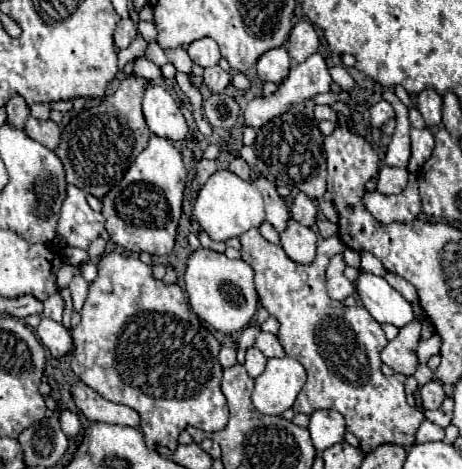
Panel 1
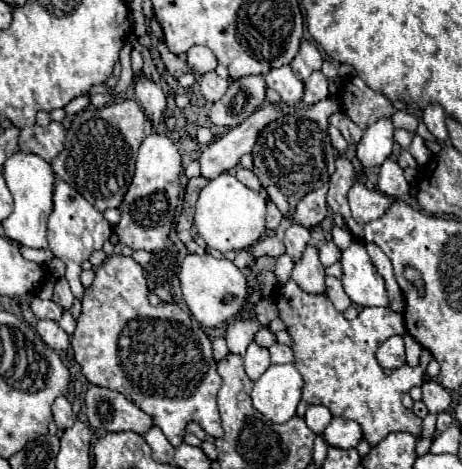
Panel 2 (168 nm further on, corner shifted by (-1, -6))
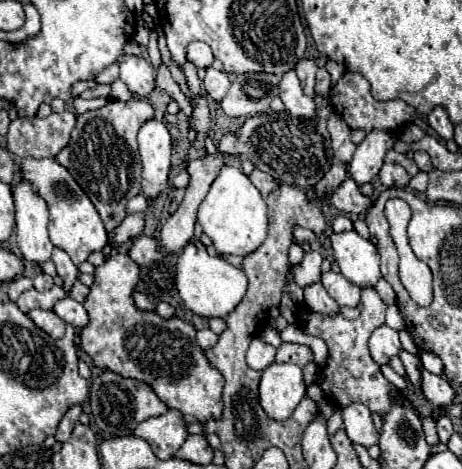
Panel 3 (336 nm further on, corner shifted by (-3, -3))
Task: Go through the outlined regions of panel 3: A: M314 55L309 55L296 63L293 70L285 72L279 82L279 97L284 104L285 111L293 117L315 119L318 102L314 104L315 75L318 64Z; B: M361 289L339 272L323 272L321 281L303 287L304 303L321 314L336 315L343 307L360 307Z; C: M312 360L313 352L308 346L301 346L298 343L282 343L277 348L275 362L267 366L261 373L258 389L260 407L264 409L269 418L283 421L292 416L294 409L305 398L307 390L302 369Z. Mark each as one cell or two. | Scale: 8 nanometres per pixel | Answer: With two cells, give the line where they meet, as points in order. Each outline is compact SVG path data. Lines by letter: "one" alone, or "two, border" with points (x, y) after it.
A: two, border (294, 69), (303, 91), (315, 98)
B: two, border (321, 281), (327, 293), (340, 309)
C: two, border (275, 361), (295, 363), (302, 368)

